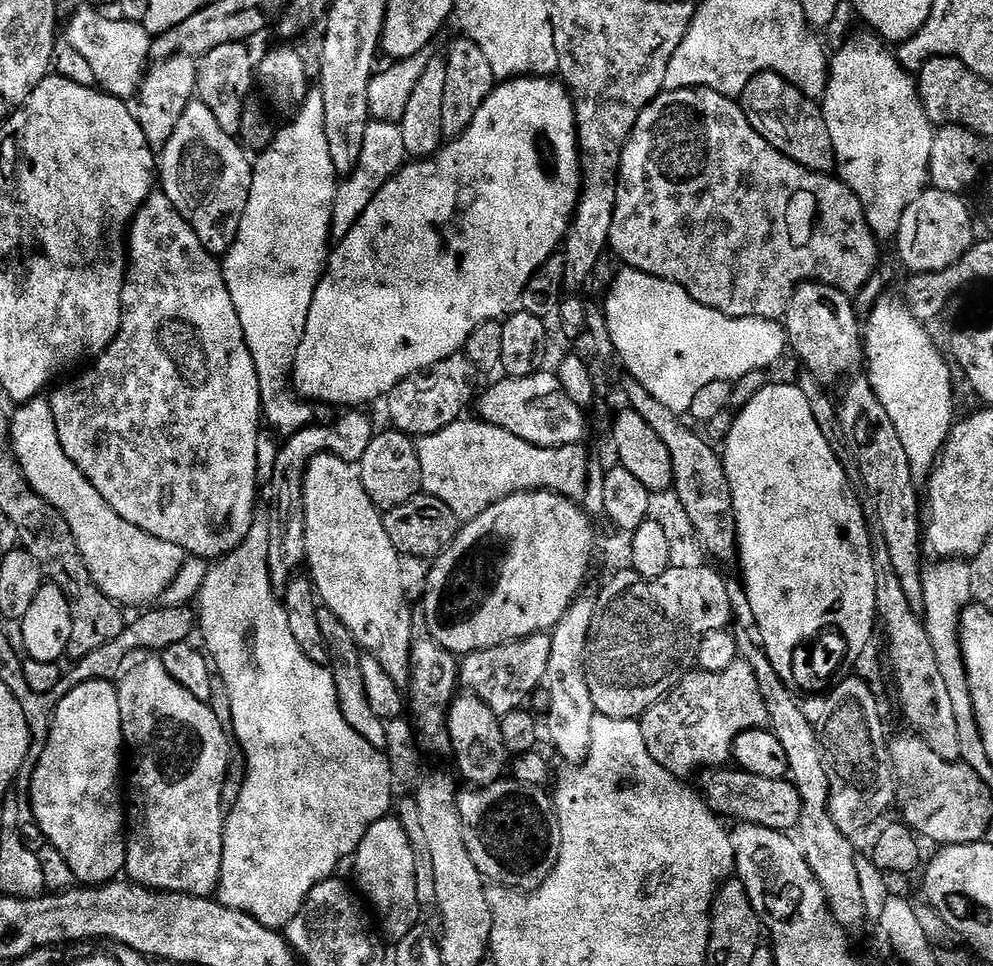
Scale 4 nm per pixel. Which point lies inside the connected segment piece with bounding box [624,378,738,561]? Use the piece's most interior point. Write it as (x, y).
(699, 479)

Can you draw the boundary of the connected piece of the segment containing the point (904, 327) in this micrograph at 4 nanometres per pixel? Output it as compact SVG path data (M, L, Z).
M891 295L881 296L880 301L867 313L866 323L862 328L864 342L864 360L866 375L870 386L874 386L874 394L878 394L878 402L890 414L890 422L894 422L894 430L898 430L898 439L906 449L906 458L910 458L910 466L914 478L918 482L927 481L932 475L932 467L940 458L946 438L954 423L952 416L952 372L948 369L949 361L945 353L936 349L929 330L923 323L916 320L911 312L899 299L891 300Z

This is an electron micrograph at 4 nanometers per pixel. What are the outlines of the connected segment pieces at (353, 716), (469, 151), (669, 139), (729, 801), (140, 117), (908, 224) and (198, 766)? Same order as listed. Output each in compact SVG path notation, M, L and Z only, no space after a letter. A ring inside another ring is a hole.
M317 607L316 613L324 644L328 647L327 667L332 670L334 686L338 690L342 718L346 718L350 730L354 730L354 734L362 734L362 738L366 738L366 742L384 750L387 746L384 723L380 721L378 714L374 714L374 710L371 709L370 702L366 698L366 681L362 679L362 662L360 661L362 649L356 643L356 639L346 630L346 626L342 626L340 619L329 608Z
M520 78L493 87L464 135L445 143L427 162L412 162L401 168L395 178L386 182L386 186L372 199L350 234L335 245L326 261L326 271L320 278L320 285L316 288L306 330L296 351L296 361L292 367L293 389L308 402L321 400L324 404L364 406L360 404L368 404L371 400L383 401L407 376L433 368L438 362L457 355L467 345L474 330L491 320L507 317L517 307L536 273L553 259L555 252L557 255L572 226L572 216L580 200L581 183L576 111L563 83L552 78Z
M677 86L655 96L646 106L646 110L640 112L638 122L624 147L620 163L614 226L610 226L608 239L611 251L613 253L616 251L617 258L622 262L621 265L680 284L683 288L695 289L697 280L698 283L704 284L704 293L699 293L698 296L700 303L708 305L709 308L721 309L731 317L757 316L779 321L787 313L788 303L792 301L792 295L797 288L809 282L827 284L829 288L837 288L839 292L859 293L860 289L865 288L868 281L877 275L876 263L880 260L881 248L866 222L862 202L854 194L854 190L850 190L850 186L846 186L844 181L835 175L812 172L809 168L803 168L798 162L794 162L789 156L770 146L770 142L766 142L766 138L762 138L762 134L758 134L754 126L750 126L748 115L744 113L743 107L732 100L735 99L731 95L716 92L713 88Z
M716 770L711 773L706 803L717 817L733 816L733 821L754 826L766 826L775 832L791 833L799 829L802 818L802 798L791 779L758 778L739 770Z
M183 54L163 59L160 63L162 64L157 66L156 71L147 73L134 104L136 125L146 136L149 148L156 154L163 153L180 120L185 119L184 111L196 96L198 71L197 61Z
M925 190L902 214L902 226L896 232L894 245L909 273L930 273L947 270L958 263L974 243L972 216L954 192Z
M149 650L146 652L132 652L128 657L122 662L120 667L120 674L118 679L115 681L116 693L118 694L118 710L122 714L122 734L124 735L124 748L132 755L132 777L127 777L126 780L126 839L128 845L126 846L126 862L124 863L124 872L126 873L127 879L133 884L141 884L143 888L150 888L157 892L181 892L187 896L202 896L205 898L211 897L213 893L217 891L220 887L220 875L222 874L222 850L224 849L224 822L226 817L221 813L221 791L224 785L224 779L228 773L228 765L230 763L230 755L228 756L228 740L230 744L230 736L226 731L226 724L219 720L217 709L213 708L211 704L194 698L194 694L190 694L188 690L182 687L178 682L174 682L174 678L170 678L170 674L166 670L163 659L155 651Z

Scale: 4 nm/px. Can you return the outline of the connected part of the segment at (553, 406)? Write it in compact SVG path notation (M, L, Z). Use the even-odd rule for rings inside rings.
M541 370L526 378L500 378L493 388L484 392L480 400L479 419L493 424L539 448L571 448L584 436L585 411L570 402L562 382L548 370Z

